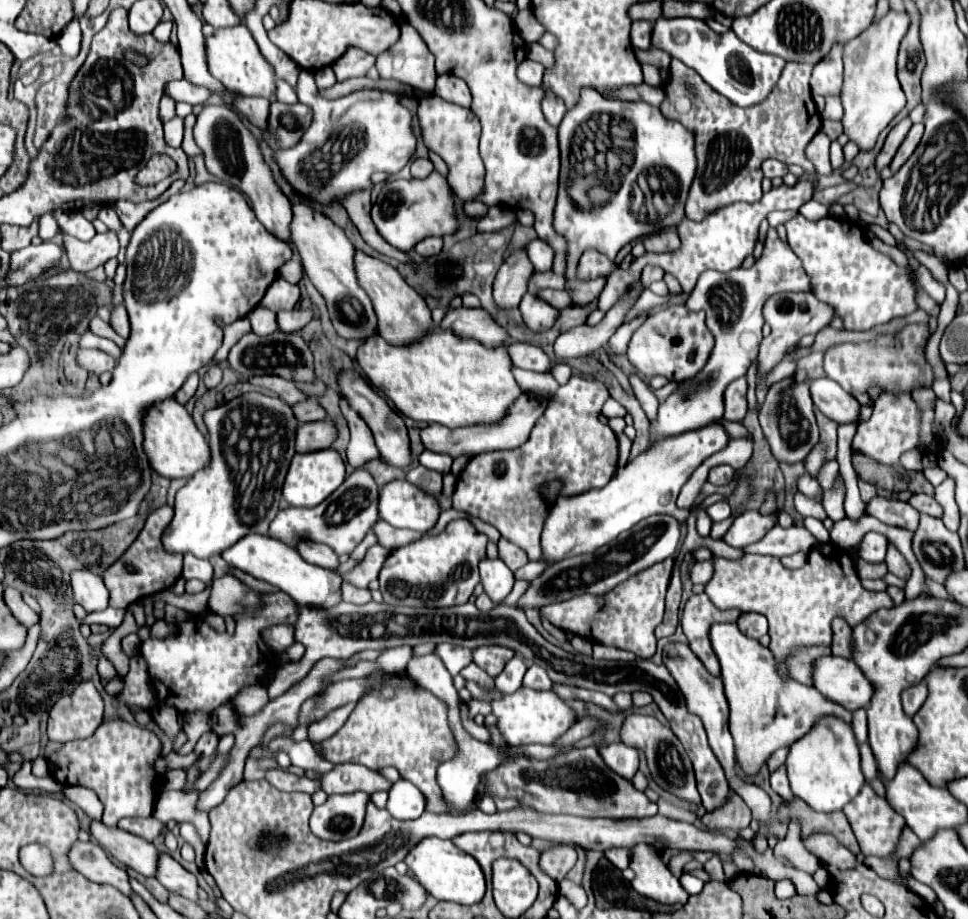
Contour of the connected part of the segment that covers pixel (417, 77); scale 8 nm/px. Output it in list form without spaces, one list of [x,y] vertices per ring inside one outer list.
[[[401,25],[399,41],[377,57],[375,67],[381,79],[397,79],[429,93],[435,89],[435,57],[411,25]]]

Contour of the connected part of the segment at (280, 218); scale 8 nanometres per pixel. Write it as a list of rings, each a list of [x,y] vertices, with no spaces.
[[[207,105],[207,107],[203,107],[203,111],[201,111],[201,115],[197,117],[197,123],[195,123],[195,141],[205,155],[205,165],[209,169],[209,173],[219,177],[223,183],[227,179],[231,185],[235,185],[245,195],[249,195],[253,211],[255,211],[257,219],[263,223],[263,227],[271,235],[275,235],[277,239],[281,239],[283,243],[293,247],[291,203],[281,193],[281,189],[275,185],[275,181],[271,177],[271,171],[269,171],[269,167],[265,165],[265,161],[259,153],[257,139],[245,129],[245,125],[239,119],[239,113],[235,113],[229,105],[221,105],[221,107]]]

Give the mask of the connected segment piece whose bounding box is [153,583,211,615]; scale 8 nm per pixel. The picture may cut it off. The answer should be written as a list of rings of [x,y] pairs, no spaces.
[[[211,583],[207,585],[207,589],[205,589],[203,593],[197,593],[197,595],[189,595],[189,593],[185,593],[185,595],[175,595],[173,591],[167,589],[167,591],[163,591],[163,593],[153,595],[153,599],[155,599],[155,601],[157,601],[157,599],[165,599],[167,605],[175,605],[175,607],[187,611],[187,613],[201,615],[201,613],[205,613],[205,609],[207,609],[209,593],[211,593]]]

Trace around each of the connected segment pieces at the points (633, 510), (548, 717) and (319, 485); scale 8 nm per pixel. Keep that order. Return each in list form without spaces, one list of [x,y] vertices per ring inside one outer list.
[[[717,423],[675,437],[657,439],[649,451],[641,453],[625,467],[619,467],[613,479],[603,489],[591,489],[573,497],[561,495],[557,503],[549,509],[549,515],[543,525],[541,561],[553,565],[567,557],[593,553],[595,549],[613,541],[619,533],[657,513],[677,517],[679,507],[675,505],[675,501],[679,497],[681,487],[707,457],[711,457],[727,445],[727,439],[729,435]]]
[[[519,687],[515,693],[501,693],[501,699],[489,701],[491,713],[497,717],[497,729],[507,745],[527,745],[527,743],[553,743],[563,735],[575,721],[575,711],[567,707],[555,691],[535,691],[529,687]]]
[[[323,449],[323,451],[305,453],[305,455],[297,453],[285,477],[283,497],[291,507],[315,507],[323,499],[327,499],[343,481],[345,481],[345,463],[335,449]]]

